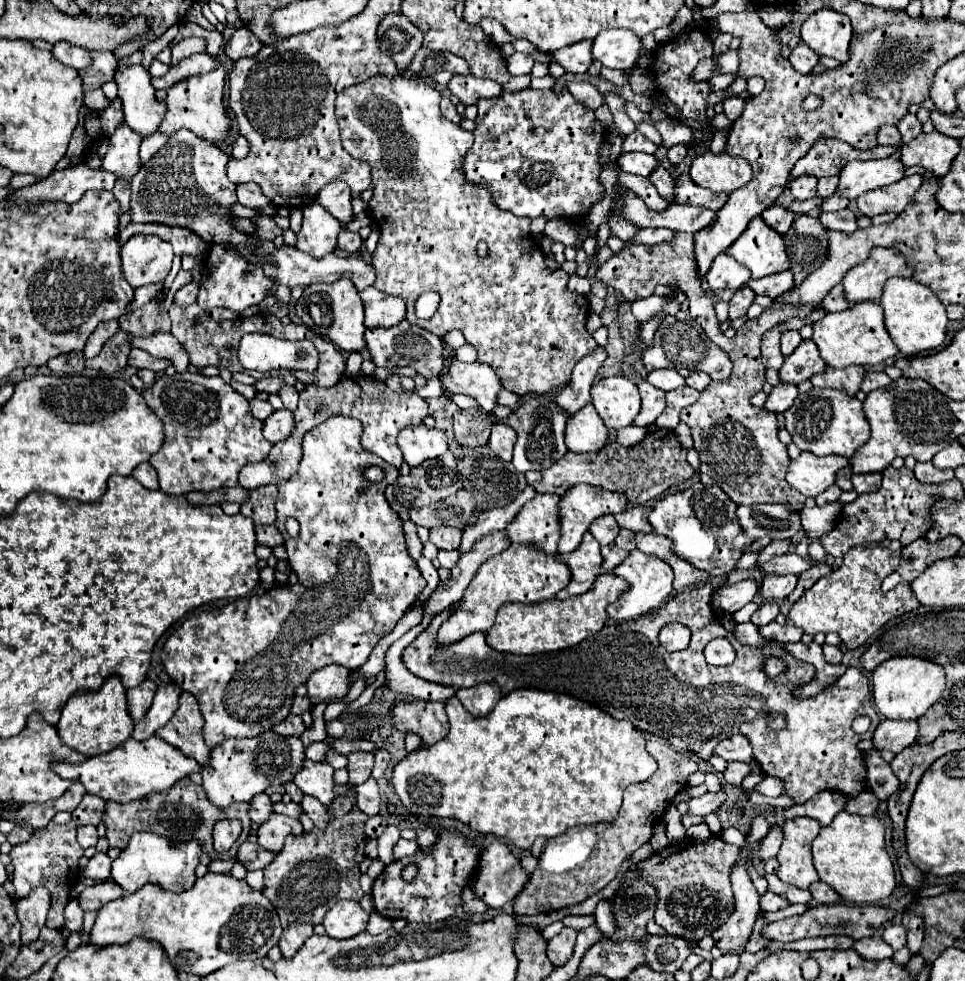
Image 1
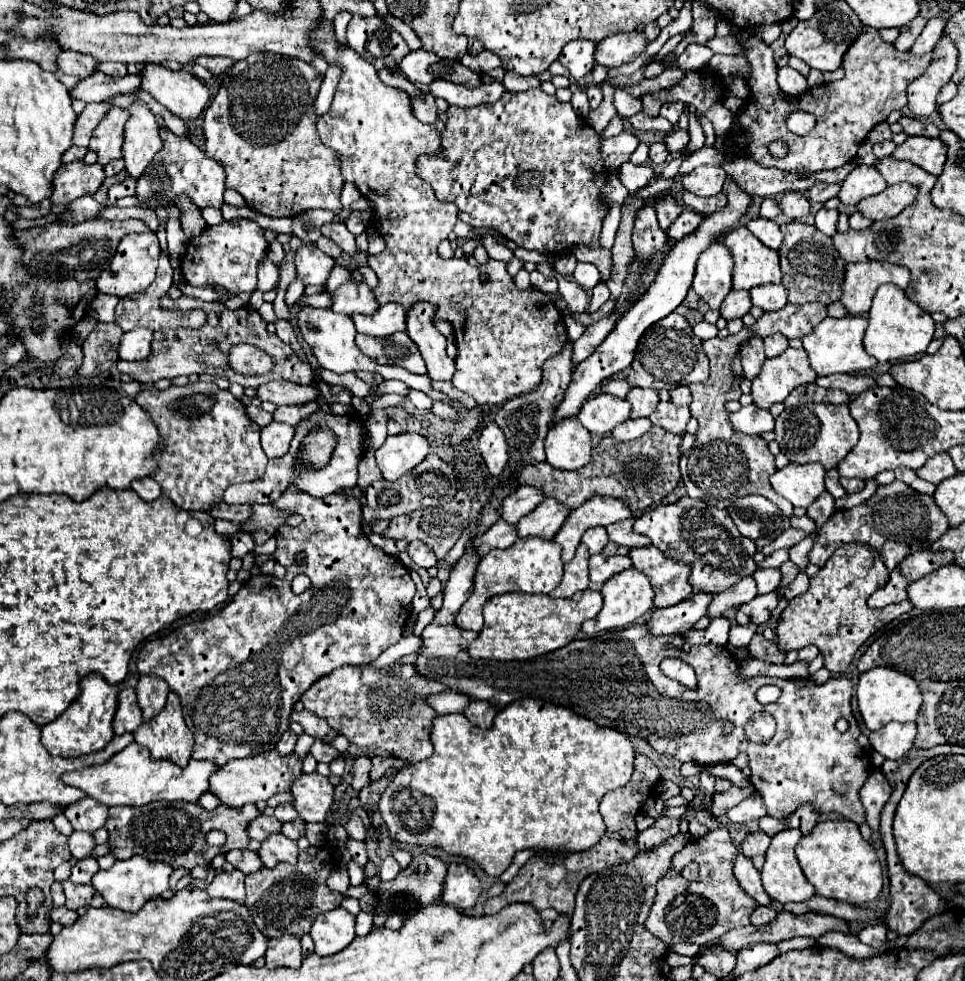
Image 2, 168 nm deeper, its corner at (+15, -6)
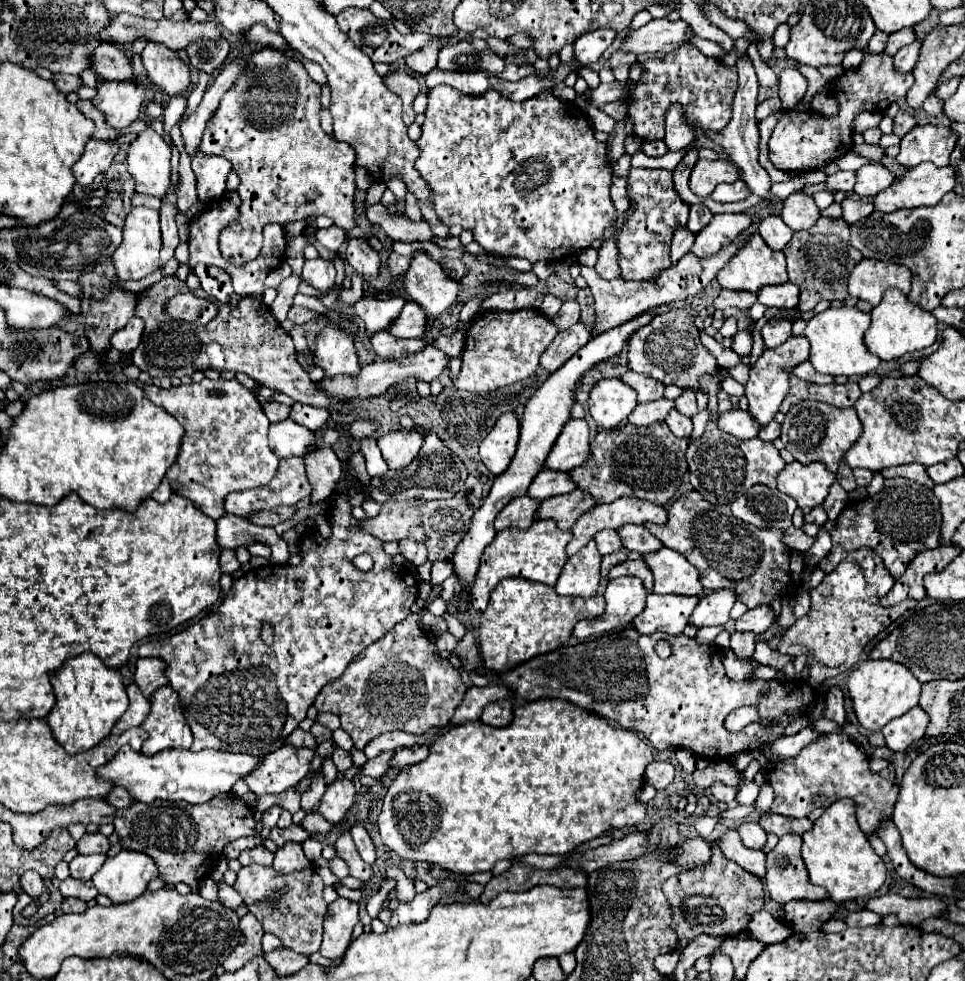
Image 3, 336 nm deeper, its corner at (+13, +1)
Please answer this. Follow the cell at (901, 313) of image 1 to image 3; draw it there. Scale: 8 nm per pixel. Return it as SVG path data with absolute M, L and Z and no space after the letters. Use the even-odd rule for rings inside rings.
M889 288L883 300L871 310L871 326L865 332L865 346L881 360L895 360L907 352L927 348L937 338L937 320L931 312L917 308L899 288Z

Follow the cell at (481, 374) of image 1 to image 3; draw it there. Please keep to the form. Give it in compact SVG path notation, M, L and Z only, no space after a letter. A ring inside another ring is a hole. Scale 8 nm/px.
M417 250L405 278L405 292L415 304L423 308L429 332L431 324L453 306L459 292L459 284L451 280L427 252Z

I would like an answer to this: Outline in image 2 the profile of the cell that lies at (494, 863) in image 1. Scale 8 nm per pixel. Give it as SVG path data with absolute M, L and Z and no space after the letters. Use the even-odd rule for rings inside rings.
M451 863L447 867L447 877L441 893L441 901L445 905L451 905L461 911L471 909L477 903L479 893L481 893L481 883L467 865Z

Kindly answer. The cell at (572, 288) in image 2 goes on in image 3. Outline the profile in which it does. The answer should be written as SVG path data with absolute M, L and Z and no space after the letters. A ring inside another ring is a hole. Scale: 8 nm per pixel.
M565 300L561 310L553 316L553 322L559 330L567 330L571 328L577 320L579 320L579 302L577 300Z

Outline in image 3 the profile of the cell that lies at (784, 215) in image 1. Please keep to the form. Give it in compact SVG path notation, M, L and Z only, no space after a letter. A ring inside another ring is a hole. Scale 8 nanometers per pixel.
M769 214L761 220L759 224L759 234L763 236L763 240L773 248L773 250L783 250L785 244L791 240L793 232L791 228L787 228L787 224L783 224L783 220L775 214Z

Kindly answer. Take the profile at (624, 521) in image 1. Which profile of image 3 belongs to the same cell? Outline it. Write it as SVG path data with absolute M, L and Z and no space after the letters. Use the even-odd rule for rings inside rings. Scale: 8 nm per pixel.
M625 524L623 528L617 528L617 534L623 540L623 546L629 550L643 554L655 552L659 550L663 544L645 528L645 526L637 526L637 524Z

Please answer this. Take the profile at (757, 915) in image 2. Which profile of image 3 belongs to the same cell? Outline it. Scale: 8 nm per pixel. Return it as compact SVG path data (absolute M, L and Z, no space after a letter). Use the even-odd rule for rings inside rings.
M759 910L759 912L755 912L755 916L751 916L749 930L753 932L751 936L755 940L761 940L765 944L777 944L791 936L791 934L787 934L787 928L779 920L775 920L773 914L767 910Z

